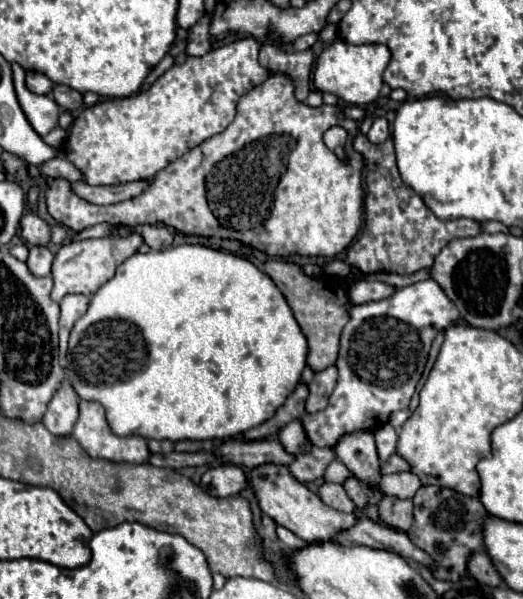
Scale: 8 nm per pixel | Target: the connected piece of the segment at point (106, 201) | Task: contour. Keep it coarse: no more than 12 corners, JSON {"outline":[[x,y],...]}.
{"outline":[[84,181],[70,183],[72,193],[94,205],[132,199],[148,181],[90,187]]}

